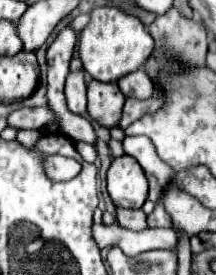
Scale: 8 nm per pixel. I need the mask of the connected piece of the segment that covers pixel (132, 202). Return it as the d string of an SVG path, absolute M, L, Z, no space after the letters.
M118 157L108 169L108 193L116 207L140 209L148 197L148 181L134 157Z

